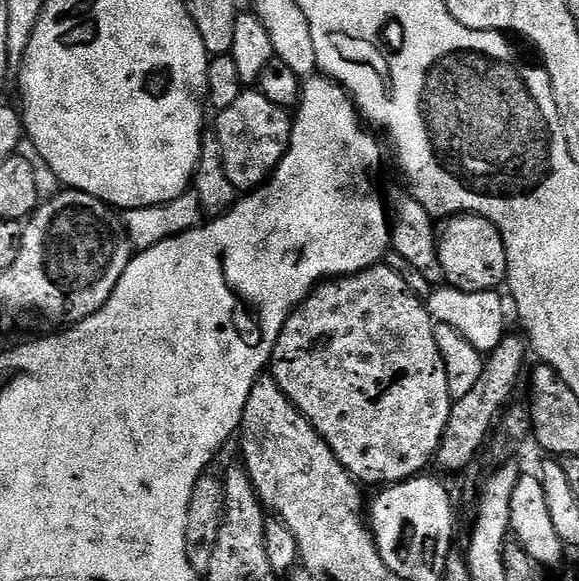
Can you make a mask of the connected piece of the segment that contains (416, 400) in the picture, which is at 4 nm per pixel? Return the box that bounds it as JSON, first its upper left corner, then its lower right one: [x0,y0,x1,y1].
[269,265,453,488]

